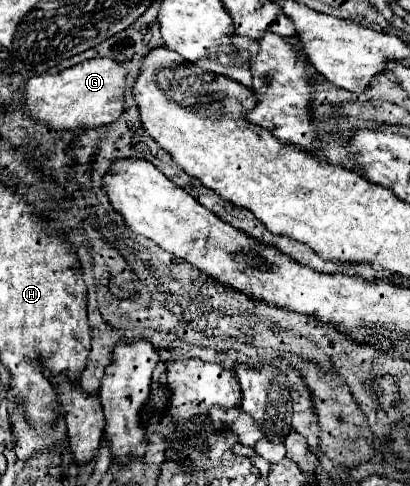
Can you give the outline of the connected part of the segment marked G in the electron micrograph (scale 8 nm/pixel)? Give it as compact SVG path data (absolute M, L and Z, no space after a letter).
M93 58L57 74L33 76L27 82L23 110L31 118L43 120L57 130L105 126L117 122L119 116L127 110L125 78L127 70L119 60L113 58Z

